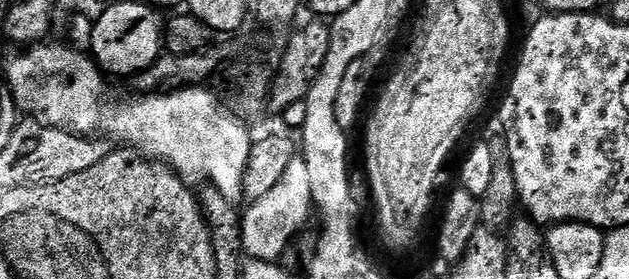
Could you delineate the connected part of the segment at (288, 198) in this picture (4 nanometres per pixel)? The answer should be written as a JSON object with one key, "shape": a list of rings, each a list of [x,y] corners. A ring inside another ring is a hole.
{"shape":[[[295,159],[288,165],[288,171],[284,171],[284,179],[264,195],[264,199],[253,202],[249,206],[250,210],[245,210],[242,218],[242,248],[255,261],[277,262],[289,247],[290,242],[299,236],[298,228],[310,217],[310,209],[315,208],[314,195],[312,189],[312,175],[310,165],[305,159]]]}

